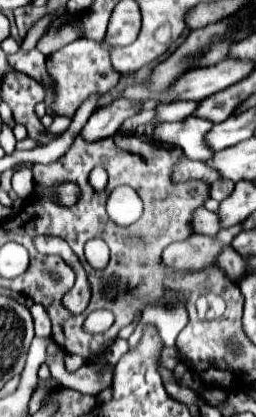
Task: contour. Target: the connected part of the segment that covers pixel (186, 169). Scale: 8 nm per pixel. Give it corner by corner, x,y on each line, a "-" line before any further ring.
183,158
179,164
177,164
177,170
173,172
175,180
193,180
193,178
201,178
201,180
207,180
207,182
215,182
219,180
221,176
209,168
205,162
195,162
195,160
189,160
189,158

